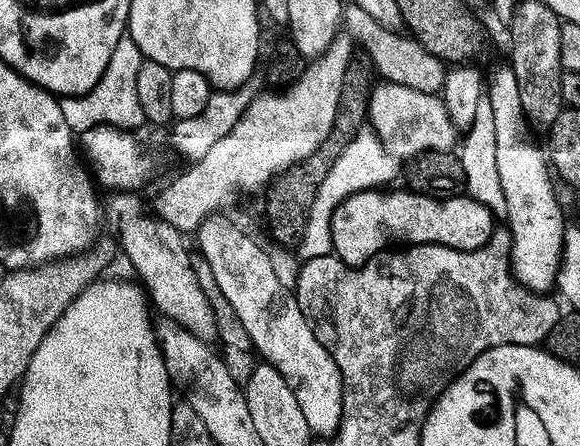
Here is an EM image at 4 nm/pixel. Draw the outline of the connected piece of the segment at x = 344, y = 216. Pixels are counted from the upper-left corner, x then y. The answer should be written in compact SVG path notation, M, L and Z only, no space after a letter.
M370 190L353 194L337 206L332 215L334 255L346 264L358 266L392 246L440 244L457 250L477 250L489 242L497 227L496 217L468 194L436 198L422 192Z

